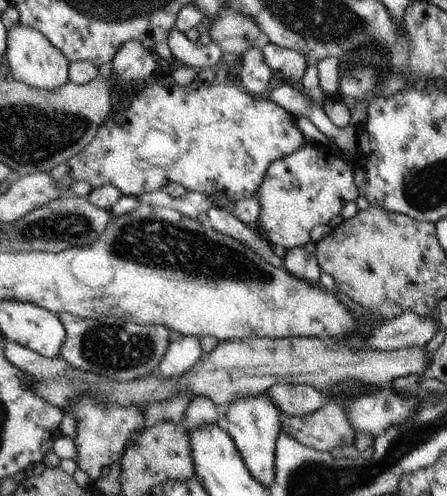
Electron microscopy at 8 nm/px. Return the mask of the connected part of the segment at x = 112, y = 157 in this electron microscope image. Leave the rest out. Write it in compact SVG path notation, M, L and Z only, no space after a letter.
M197 82L187 87L177 84L151 84L143 88L127 110L107 117L94 140L68 161L73 182L88 181L93 188L115 186L123 195L139 196L164 190L169 182L181 184L187 191L212 198L222 196L231 206L250 199L266 178L267 168L275 160L290 155L306 144L295 116L270 99L254 98L241 86Z

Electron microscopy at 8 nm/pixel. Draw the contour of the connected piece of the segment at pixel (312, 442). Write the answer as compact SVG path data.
M328 402L316 412L281 418L284 431L303 445L320 451L329 451L336 446L350 446L355 443L355 428L351 425L344 406Z

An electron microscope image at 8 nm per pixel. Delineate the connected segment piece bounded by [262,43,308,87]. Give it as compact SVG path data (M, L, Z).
M269 43L262 49L265 61L274 72L280 72L286 83L301 87L302 76L308 67L303 53Z

